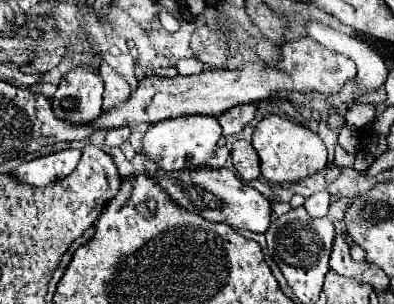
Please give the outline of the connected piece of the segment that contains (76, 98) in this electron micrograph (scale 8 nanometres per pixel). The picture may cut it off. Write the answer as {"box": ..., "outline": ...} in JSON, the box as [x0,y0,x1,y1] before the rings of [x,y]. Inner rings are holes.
{"box":[53,67,103,123],"outline":[[[75,67],[63,75],[55,95],[53,109],[59,119],[69,119],[71,123],[89,123],[101,115],[101,95],[103,79],[93,67]]]}

